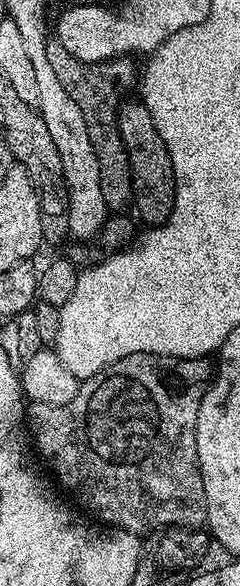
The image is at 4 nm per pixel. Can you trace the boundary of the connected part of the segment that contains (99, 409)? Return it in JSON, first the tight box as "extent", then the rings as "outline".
{"extent":[26,353,214,536],"outline":[[[138,353],[130,357],[122,357],[122,361],[114,361],[106,369],[94,373],[94,377],[83,380],[80,387],[70,397],[66,405],[42,405],[29,402],[26,407],[26,423],[30,428],[30,439],[36,442],[40,455],[52,466],[56,479],[72,495],[80,498],[79,506],[85,512],[93,511],[95,518],[101,524],[113,529],[129,531],[138,536],[145,533],[155,533],[161,529],[182,527],[185,529],[200,529],[205,526],[208,517],[206,505],[206,493],[202,485],[202,473],[198,461],[198,441],[196,440],[196,422],[198,421],[198,409],[202,405],[202,397],[208,392],[208,385],[214,378],[213,364],[208,364],[207,358],[203,359],[179,359],[169,355],[151,355],[150,353]]]}

